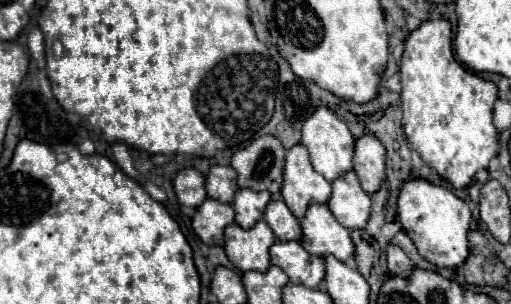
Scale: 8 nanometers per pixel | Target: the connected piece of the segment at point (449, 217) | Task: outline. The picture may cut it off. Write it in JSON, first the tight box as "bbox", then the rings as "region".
{"bbox":[397,178,471,268],"region":[[[411,178],[399,188],[397,214],[419,254],[431,264],[439,268],[455,268],[469,256],[467,232],[471,228],[471,210],[469,204],[457,198],[451,190],[431,184],[425,178]]]}

